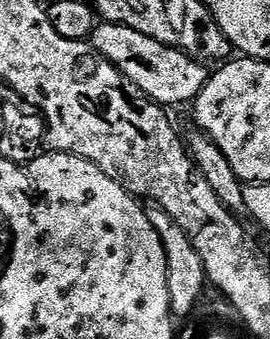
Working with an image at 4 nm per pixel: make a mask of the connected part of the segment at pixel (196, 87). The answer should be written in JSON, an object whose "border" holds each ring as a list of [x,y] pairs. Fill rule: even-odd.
{"border":[[[100,22],[89,42],[95,52],[118,67],[142,95],[149,96],[160,105],[190,104],[199,96],[209,78],[206,62],[189,57],[181,49],[165,45],[153,37],[145,37],[145,33],[137,33],[137,29],[129,29],[125,25]]]}

